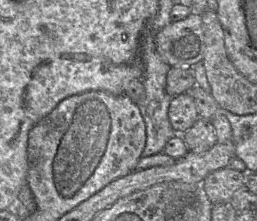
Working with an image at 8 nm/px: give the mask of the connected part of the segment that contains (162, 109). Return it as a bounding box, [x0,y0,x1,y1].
[137,35,185,157]

